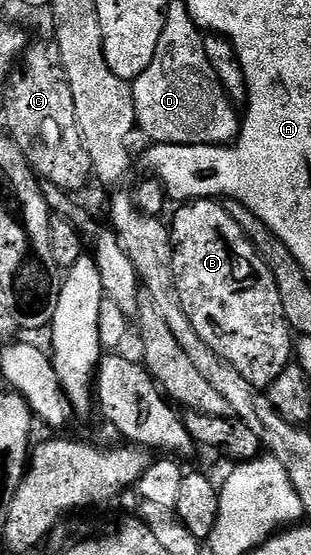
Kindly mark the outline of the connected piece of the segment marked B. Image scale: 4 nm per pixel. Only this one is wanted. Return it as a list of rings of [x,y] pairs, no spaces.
[[[194,199],[182,202],[178,207],[181,208],[173,215],[171,234],[173,237],[173,260],[175,261],[175,289],[179,289],[179,301],[183,301],[183,310],[187,312],[187,317],[191,317],[191,325],[195,325],[195,333],[199,333],[199,337],[203,337],[203,341],[215,351],[220,359],[229,363],[251,385],[267,389],[273,384],[275,377],[279,377],[279,373],[283,373],[283,369],[288,367],[294,358],[293,347],[295,351],[295,335],[290,331],[289,322],[283,313],[283,301],[279,301],[279,289],[275,277],[269,266],[263,261],[263,257],[253,247],[253,242],[245,236],[243,229],[239,229],[239,225],[235,225],[235,217],[231,217],[231,213],[227,213],[224,202],[215,199]]]

